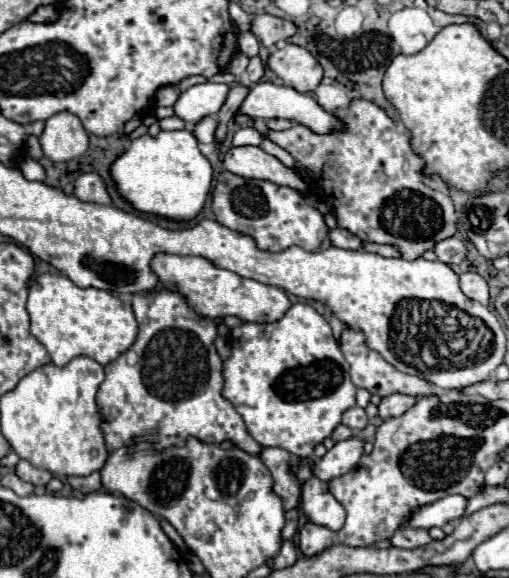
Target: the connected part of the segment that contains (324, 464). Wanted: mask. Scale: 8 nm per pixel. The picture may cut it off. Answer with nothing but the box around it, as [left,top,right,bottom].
[312,436,364,482]

